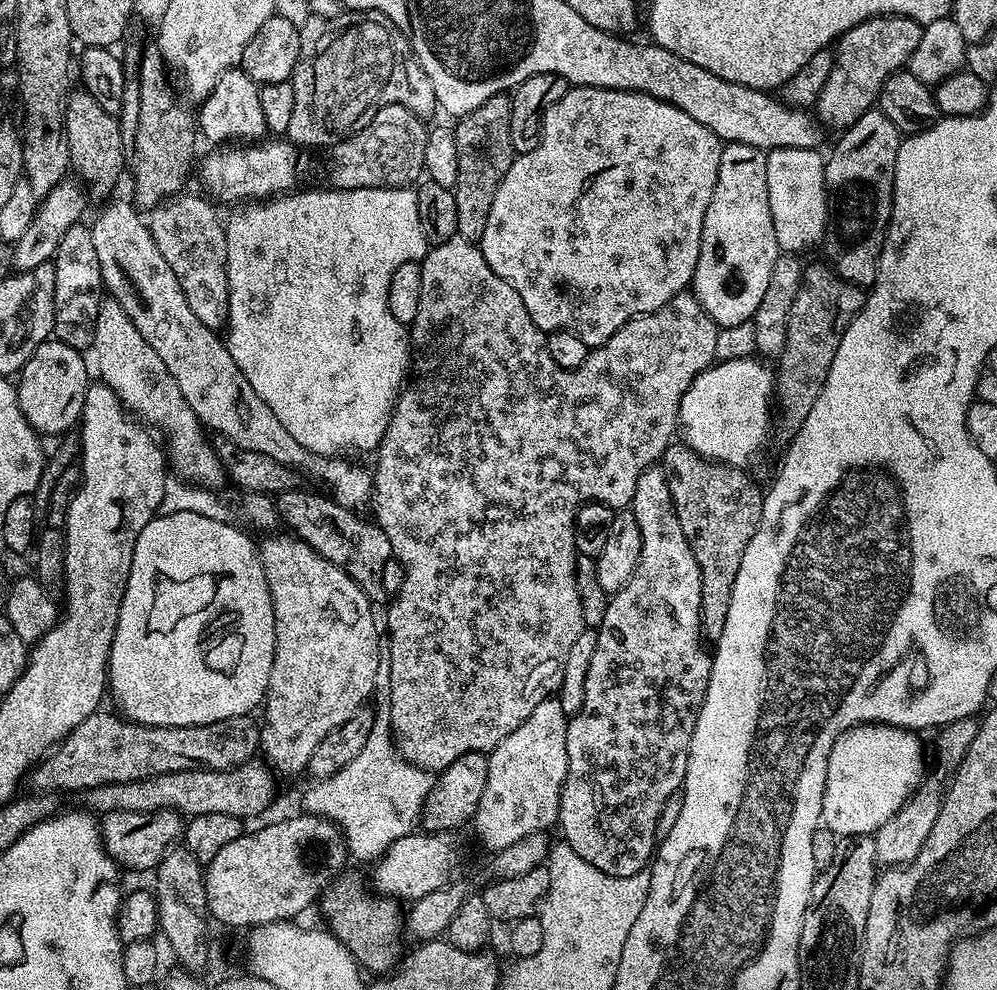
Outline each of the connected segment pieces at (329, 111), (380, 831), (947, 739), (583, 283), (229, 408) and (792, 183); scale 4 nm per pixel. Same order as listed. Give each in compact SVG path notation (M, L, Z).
M381 12L371 14L341 14L334 18L309 16L307 22L299 27L300 49L298 62L290 83L294 86L294 115L290 117L287 139L301 149L331 146L360 129L360 112L371 113L391 104L406 106L416 116L429 118L437 115L438 105L434 86L426 78L426 70L418 62L412 47L402 30L390 22Z
M387 650L381 651L377 677L374 678L371 730L361 753L337 774L311 783L304 794L303 811L335 822L347 842L349 855L362 862L377 861L395 840L417 829L425 799L435 784L431 773L406 762L396 748L390 718L390 671L390 654Z
M969 718L955 720L943 725L935 733L936 736L936 761L931 761L930 771L925 775L916 793L900 807L874 834L874 854L877 865L884 868L899 868L909 864L916 857L918 850L930 838L930 830L934 830L934 822L940 813L940 807L946 795L946 785L951 781L952 775L958 770L962 758L966 758L966 750L970 742L974 742L977 721Z
M569 87L568 92L562 94L562 98L558 98L558 102L554 102L554 106L550 106L550 110L546 110L544 129L540 135L540 145L529 152L519 153L513 159L510 170L506 170L506 174L498 186L498 194L494 194L494 202L490 206L490 218L486 218L486 230L482 230L482 238L478 242L480 252L486 258L490 270L494 270L494 274L498 274L498 278L510 282L510 286L514 286L514 290L518 290L518 298L522 298L522 306L526 306L534 326L538 326L541 332L547 334L558 330L566 330L578 334L578 338L582 338L582 342L586 342L586 346L590 350L602 346L623 324L630 322L635 316L645 316L647 312L658 310L663 304L670 302L670 298L674 298L691 285L692 275L698 266L698 250L702 238L702 226L706 218L706 206L710 206L710 198L714 194L714 186L718 182L718 162L720 161L721 147L721 140L713 132L706 130L706 126L702 126L702 122L694 122L694 118L690 118L690 114L686 114L686 110L678 110L678 106L674 106L670 102L662 102L658 98L646 95L644 92L627 92L626 90L614 90L613 88Z
M109 199L103 205L105 208L97 214L96 221L91 221L90 224L94 250L98 254L98 266L102 270L105 289L113 299L119 301L122 308L126 310L126 314L130 314L134 326L138 326L138 334L142 334L142 338L146 338L146 342L154 346L154 354L162 358L166 370L174 378L174 382L178 382L178 390L182 390L186 402L190 402L190 410L194 410L200 423L205 429L213 433L216 431L217 437L242 446L242 450L266 454L274 458L274 462L282 462L284 466L290 466L295 472L300 473L305 481L313 480L314 483L321 484L316 486L331 496L334 503L341 504L344 508L360 510L364 503L367 505L374 491L373 473L369 469L367 472L360 464L351 464L350 461L344 460L348 458L314 454L306 450L306 446L302 446L298 438L294 438L286 431L286 426L278 422L274 410L270 410L270 406L266 406L266 402L262 402L262 398L254 394L254 386L250 386L250 382L246 382L246 374L238 370L238 362L234 362L227 343L221 337L219 340L216 337L219 335L213 329L207 328L198 318L198 314L194 314L194 310L190 310L190 302L186 302L186 294L182 294L182 286L178 286L178 278L174 278L174 270L170 270L166 258L162 258L161 252L158 251L158 242L154 242L149 221L145 217L144 220L140 217L143 215L138 211L135 203L127 199L126 201L116 199Z
M773 148L767 153L766 190L770 198L770 214L774 222L774 238L778 242L781 253L804 254L807 248L823 241L830 223L830 205L828 189L824 187L825 157L814 148Z

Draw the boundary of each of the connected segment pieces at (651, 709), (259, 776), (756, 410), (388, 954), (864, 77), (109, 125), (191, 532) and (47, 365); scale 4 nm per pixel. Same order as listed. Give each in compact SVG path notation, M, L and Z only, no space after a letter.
M653 466L647 468L645 472L638 478L638 486L634 486L634 498L630 505L630 511L634 514L634 522L638 522L638 530L642 536L642 554L638 558L638 566L634 570L634 574L630 578L630 582L626 582L626 586L622 586L622 590L611 593L608 605L606 606L606 618L602 618L602 626L596 629L596 645L594 646L594 658L590 658L590 670L586 670L586 694L582 698L582 710L571 717L566 730L566 758L568 759L568 769L566 770L566 782L562 786L562 794L560 795L560 819L558 828L564 831L562 836L563 843L569 844L574 850L574 854L578 854L578 858L582 858L586 862L590 862L590 866L594 866L598 870L602 870L611 876L629 876L630 874L638 874L645 871L649 867L650 861L653 859L654 853L658 847L658 837L656 835L656 823L658 822L662 810L666 806L666 802L670 798L670 794L681 791L684 787L684 775L686 774L686 766L688 765L688 751L690 750L690 742L694 734L694 726L698 722L698 714L704 705L704 695L708 689L710 682L710 674L712 673L712 652L704 649L706 643L705 637L702 635L700 626L700 607L702 606L702 576L700 567L698 566L698 558L696 551L690 546L688 541L688 532L684 524L680 521L680 516L676 513L676 500L672 497L672 484L667 471L663 467Z
M253 758L230 770L199 768L174 774L158 774L134 782L94 786L84 789L82 799L83 807L93 814L171 810L184 818L198 814L230 814L249 818L248 816L256 816L271 806L272 799L276 796L275 779L277 777L267 763Z
M760 358L721 360L698 374L680 403L678 432L683 443L705 460L728 464L733 470L743 469L744 463L767 442L768 436L770 440L774 428L774 372L763 363L767 364Z
M341 875L333 880L318 901L318 909L328 919L327 931L352 951L352 957L365 973L387 974L397 967L402 936L402 908L395 899L379 895L356 876Z
M872 16L844 33L835 41L836 61L814 105L816 119L829 129L843 130L862 114L873 111L886 78L907 65L923 33L924 25L905 16Z
M73 91L66 106L66 142L71 171L86 185L87 195L100 201L111 197L115 193L112 191L116 188L116 179L124 168L126 156L119 119L113 113L102 110L98 98L89 92Z
M172 513L169 516L157 515L134 546L134 558L126 594L122 598L122 610L118 614L118 626L114 634L112 649L108 655L108 682L110 696L116 699L115 707L127 719L137 724L149 724L159 728L177 728L178 726L206 726L226 718L246 716L263 705L264 695L268 693L270 666L274 666L274 646L276 645L276 627L274 626L274 606L270 590L266 586L266 574L260 565L257 545L244 532L235 528L235 523L224 523L204 518L199 514Z
M49 338L38 346L38 350L34 350L34 354L30 354L18 373L20 384L18 380L16 397L20 399L20 409L28 425L41 437L60 436L77 427L90 383L88 368L80 356L83 356L81 349Z

